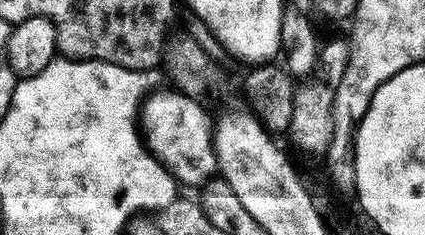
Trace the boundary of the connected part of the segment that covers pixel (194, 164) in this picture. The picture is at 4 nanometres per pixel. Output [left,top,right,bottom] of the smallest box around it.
[141,88,216,187]

